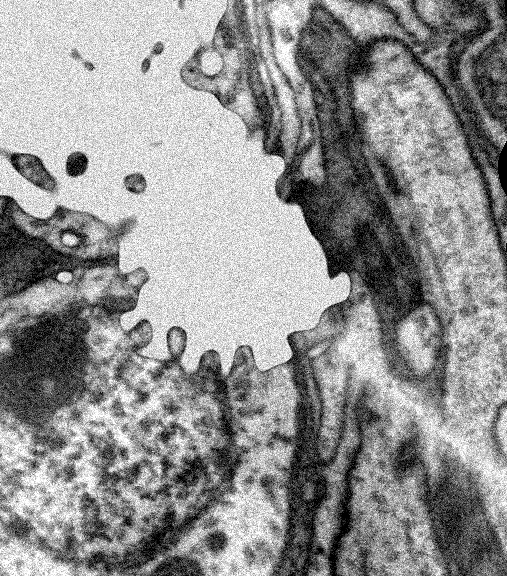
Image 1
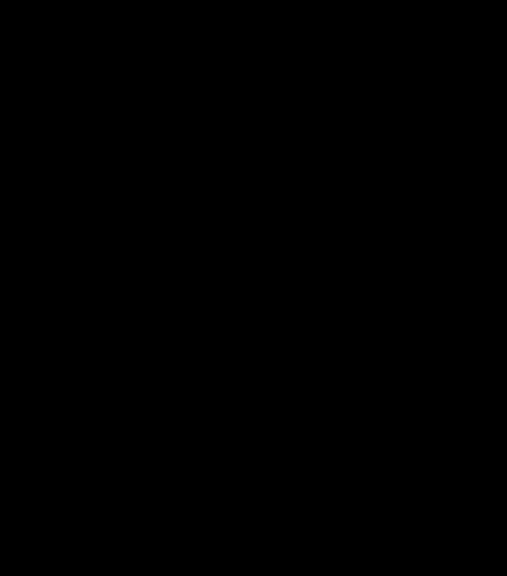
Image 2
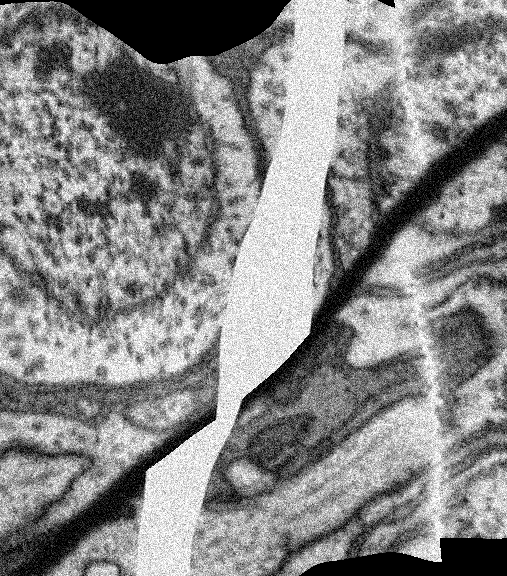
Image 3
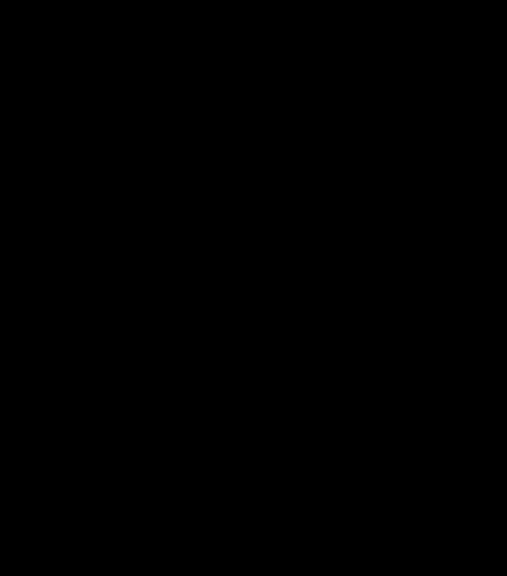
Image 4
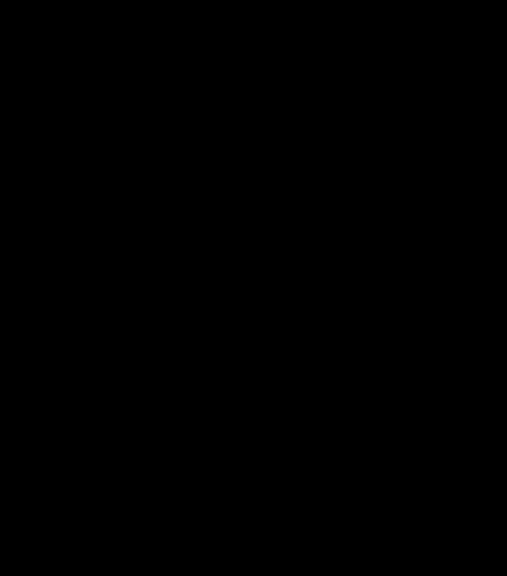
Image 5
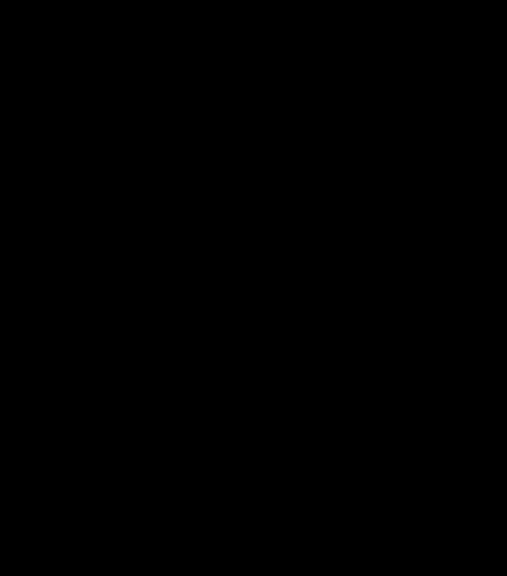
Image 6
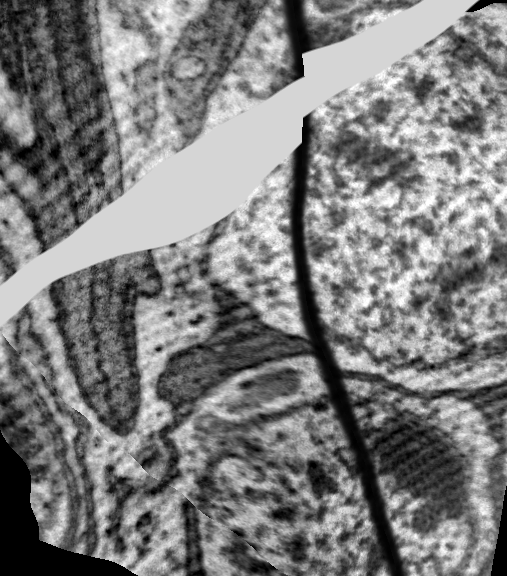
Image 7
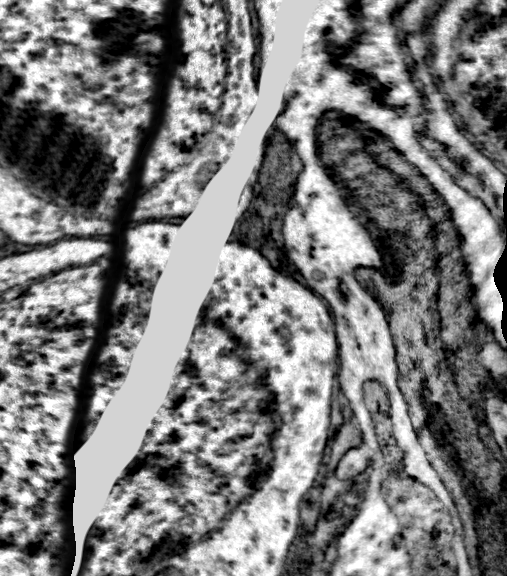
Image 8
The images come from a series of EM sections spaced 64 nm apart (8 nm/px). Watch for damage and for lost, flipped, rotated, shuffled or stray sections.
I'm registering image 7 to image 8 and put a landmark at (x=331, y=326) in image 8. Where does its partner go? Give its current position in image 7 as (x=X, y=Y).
(x=207, y=253)

